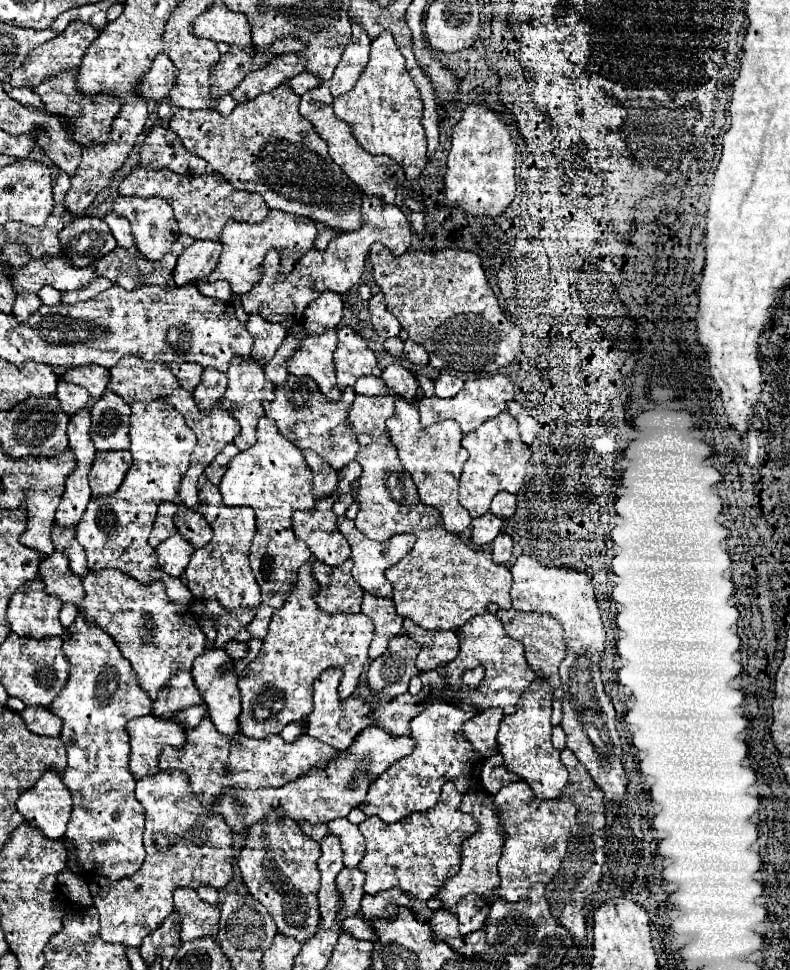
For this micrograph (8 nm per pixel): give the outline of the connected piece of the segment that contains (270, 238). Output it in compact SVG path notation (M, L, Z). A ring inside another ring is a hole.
M270 210L266 220L260 224L228 220L220 234L220 242L224 248L222 248L220 260L218 260L216 268L210 272L208 280L210 282L228 280L234 294L244 294L260 280L258 266L262 264L262 260L270 248L294 252L294 254L282 254L282 276L286 276L290 272L292 264L298 260L298 256L308 252L308 248L314 244L316 234L318 234L318 230L312 220L308 220L306 216L296 216L296 214L288 214L288 212L280 212L280 210Z

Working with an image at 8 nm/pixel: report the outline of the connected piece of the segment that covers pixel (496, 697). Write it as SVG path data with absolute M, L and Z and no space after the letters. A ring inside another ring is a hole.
M482 614L476 616L472 620L468 620L468 624L464 624L460 630L456 630L456 634L460 636L460 654L456 660L452 660L452 664L446 664L444 668L438 668L440 674L444 674L448 678L448 684L454 692L450 702L458 706L462 710L482 710L482 708L490 708L490 706L498 706L504 710L504 714L512 714L520 700L520 696L528 690L528 686L536 680L536 674L532 672L532 668L526 664L524 658L524 646L510 638L504 630L504 626L500 624L500 620L494 614ZM482 664L486 670L486 678L478 688L468 688L462 686L462 670L474 668Z

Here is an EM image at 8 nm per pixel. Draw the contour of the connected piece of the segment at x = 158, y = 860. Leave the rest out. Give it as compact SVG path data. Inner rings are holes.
M164 770L152 776L144 776L136 780L136 798L144 806L146 812L146 828L144 828L144 846L146 860L138 872L120 880L106 882L90 882L90 894L94 898L94 906L100 912L100 936L104 942L118 942L126 948L140 948L142 938L150 936L158 930L158 926L172 914L172 892L174 888L224 888L232 880L232 866L236 862L234 834L230 826L218 814L208 814L206 808L196 800L188 780L178 770Z

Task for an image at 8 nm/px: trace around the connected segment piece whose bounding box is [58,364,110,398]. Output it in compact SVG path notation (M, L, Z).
M86 364L86 366L68 368L64 374L58 376L58 380L68 382L68 384L76 384L76 386L84 386L92 398L98 398L104 394L104 390L108 386L108 382L106 382L108 376L110 376L110 372L104 366Z

